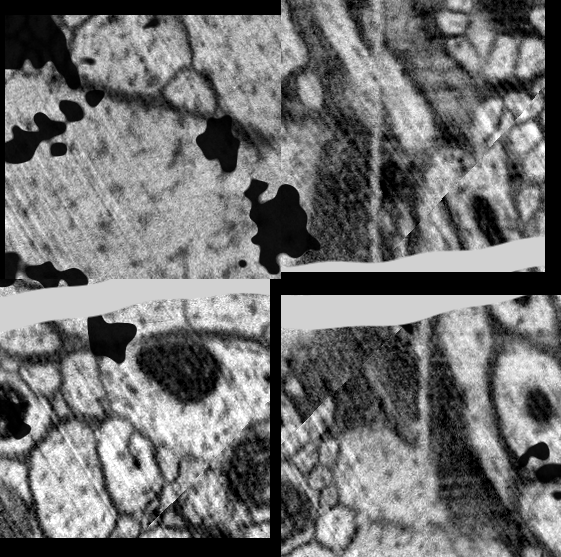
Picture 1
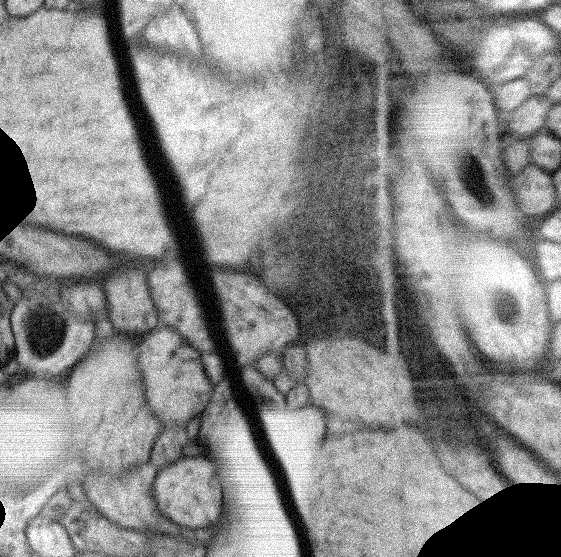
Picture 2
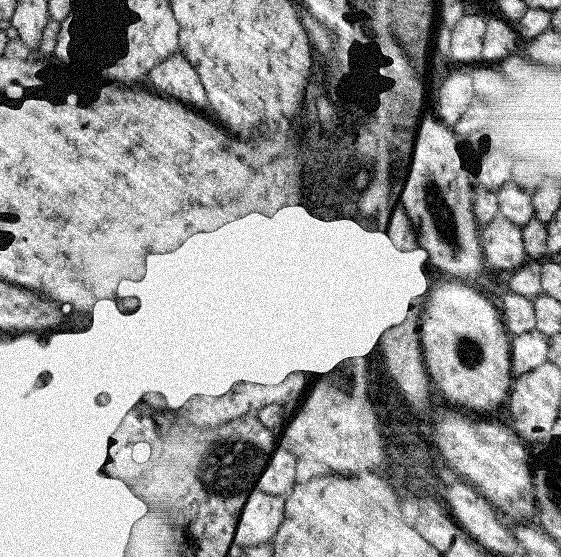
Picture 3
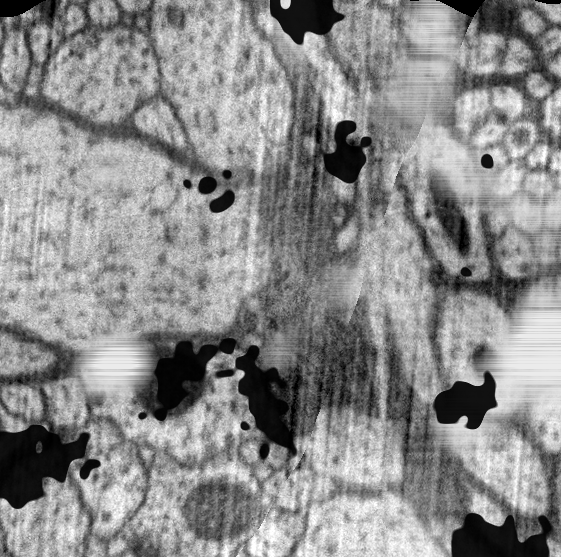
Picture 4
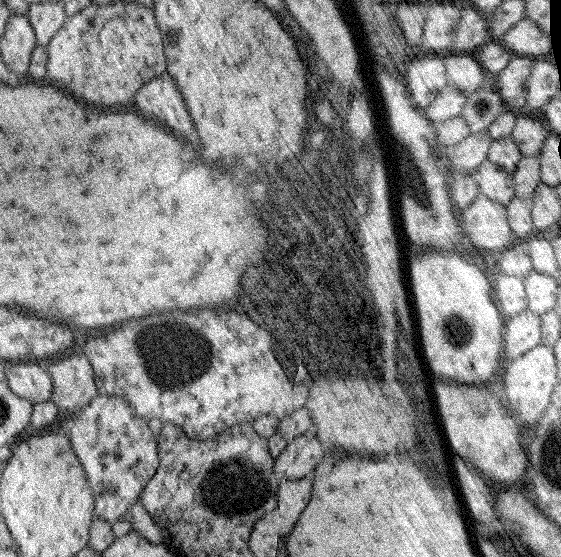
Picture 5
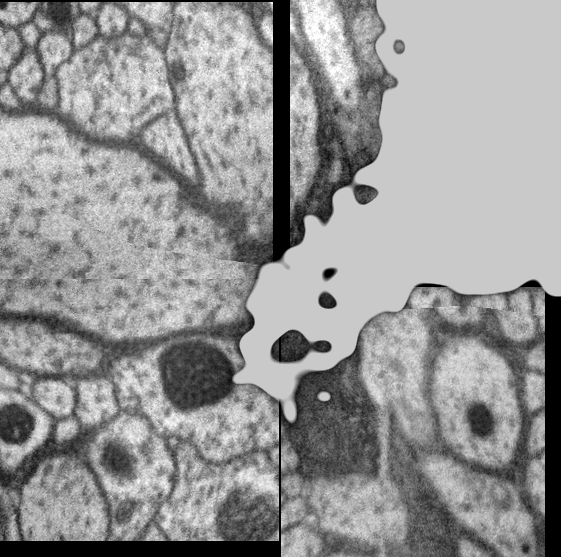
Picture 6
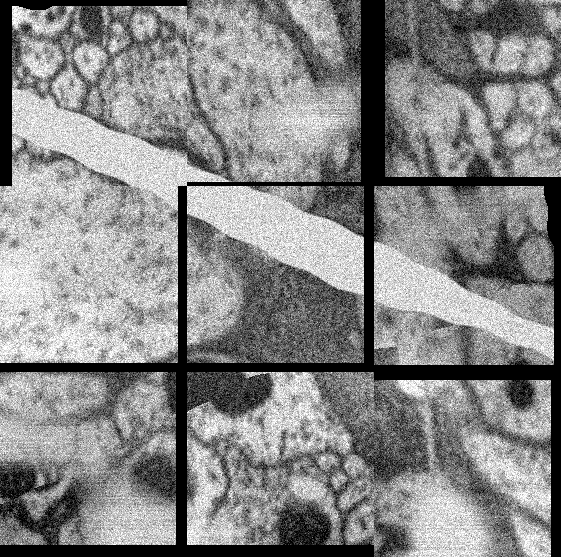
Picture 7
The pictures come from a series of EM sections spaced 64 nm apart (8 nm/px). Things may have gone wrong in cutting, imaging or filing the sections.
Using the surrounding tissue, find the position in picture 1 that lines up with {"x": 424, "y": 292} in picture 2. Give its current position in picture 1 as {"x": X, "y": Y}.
{"x": 457, "y": 383}

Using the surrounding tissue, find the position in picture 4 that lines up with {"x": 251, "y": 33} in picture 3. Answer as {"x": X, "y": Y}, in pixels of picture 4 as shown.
{"x": 234, "y": 70}

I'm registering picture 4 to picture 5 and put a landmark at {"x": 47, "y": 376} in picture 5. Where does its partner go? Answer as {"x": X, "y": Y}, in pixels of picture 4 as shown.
{"x": 41, "y": 399}

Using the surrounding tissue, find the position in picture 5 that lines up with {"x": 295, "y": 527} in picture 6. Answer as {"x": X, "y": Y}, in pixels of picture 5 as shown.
{"x": 303, "y": 440}

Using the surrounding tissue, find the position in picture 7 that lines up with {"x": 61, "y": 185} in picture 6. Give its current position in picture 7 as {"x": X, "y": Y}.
{"x": 76, "y": 212}

